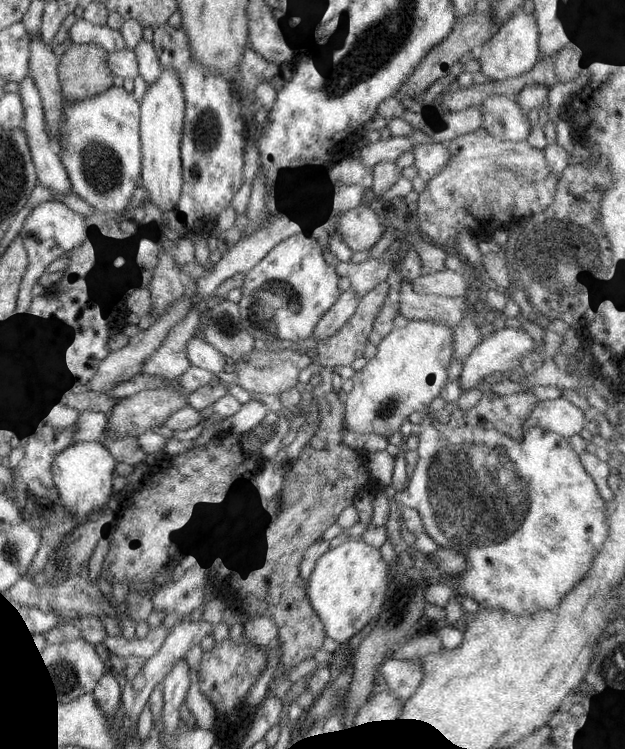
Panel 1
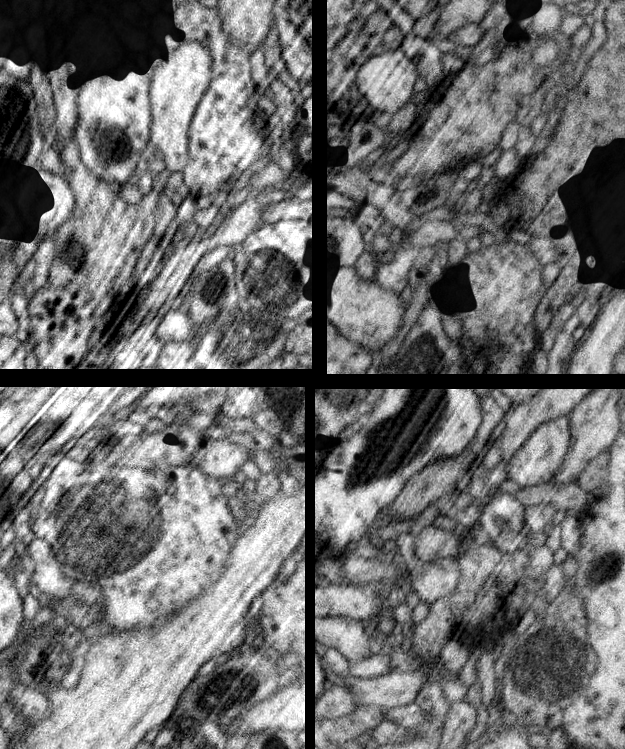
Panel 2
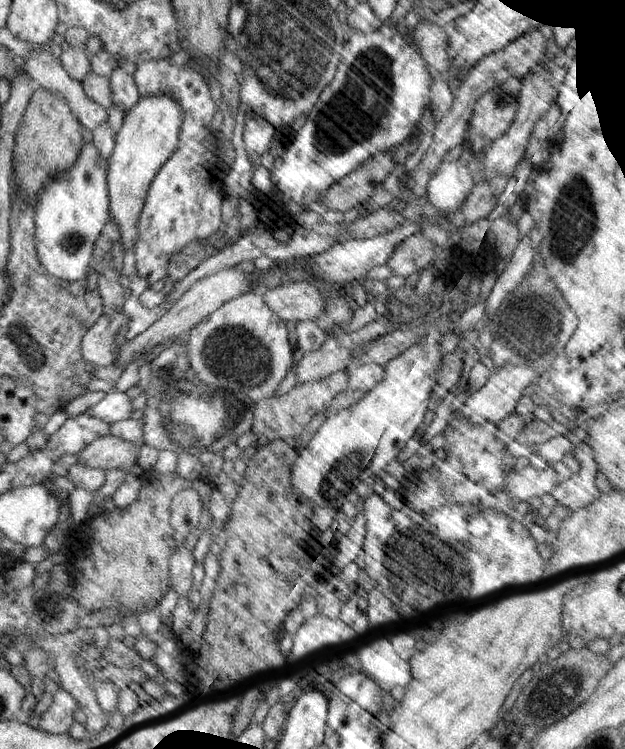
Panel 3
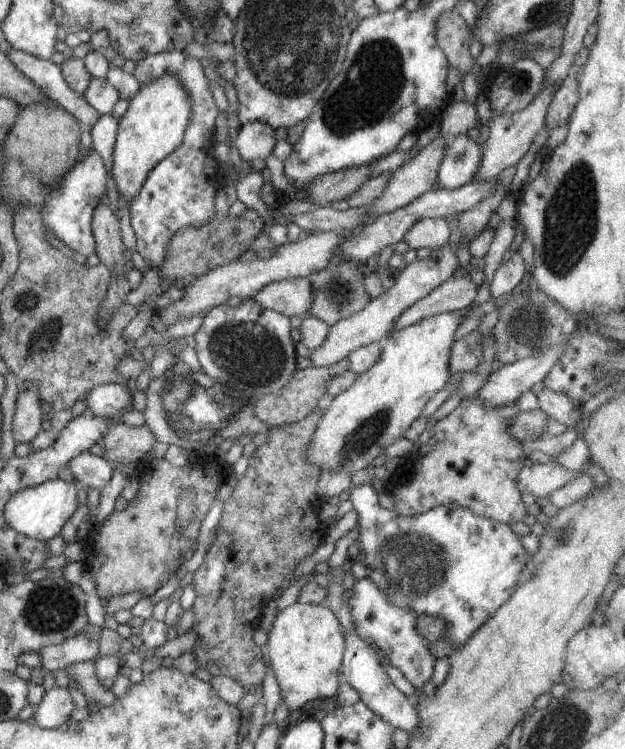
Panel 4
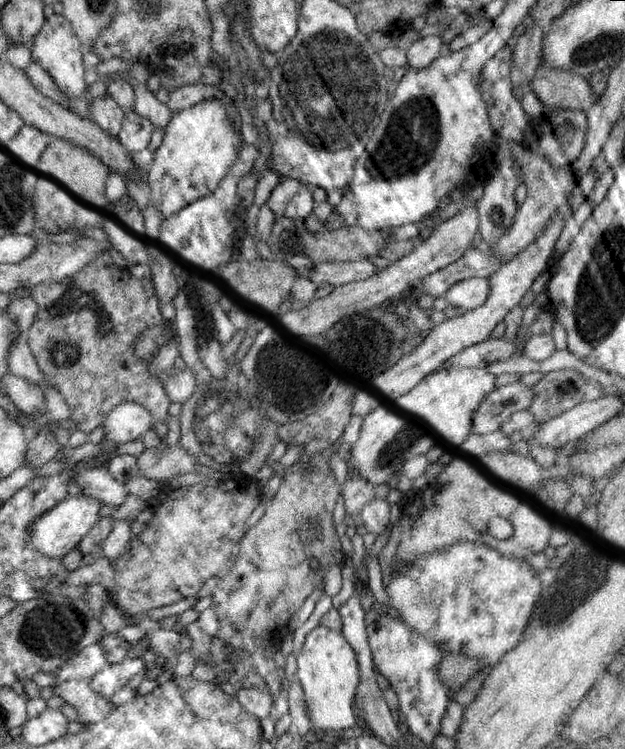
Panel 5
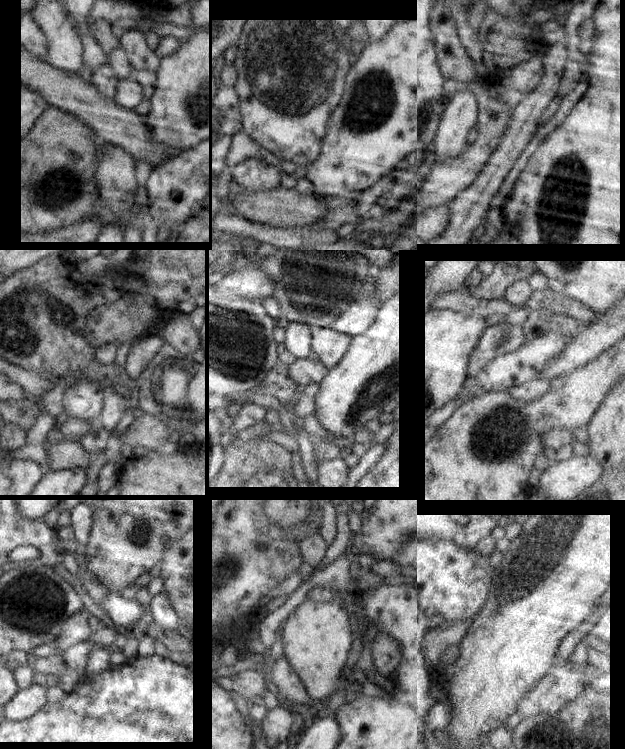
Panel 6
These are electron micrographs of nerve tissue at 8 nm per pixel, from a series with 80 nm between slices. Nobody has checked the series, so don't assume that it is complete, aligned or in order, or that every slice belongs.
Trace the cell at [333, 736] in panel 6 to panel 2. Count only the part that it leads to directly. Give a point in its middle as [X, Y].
[592, 365]

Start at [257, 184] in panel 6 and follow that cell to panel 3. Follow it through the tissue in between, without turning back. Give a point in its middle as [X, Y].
[257, 133]

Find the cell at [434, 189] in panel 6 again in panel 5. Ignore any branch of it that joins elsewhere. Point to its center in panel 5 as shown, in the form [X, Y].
[545, 189]

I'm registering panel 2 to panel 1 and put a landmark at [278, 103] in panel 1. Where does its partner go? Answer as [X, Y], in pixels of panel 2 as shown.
[295, 108]

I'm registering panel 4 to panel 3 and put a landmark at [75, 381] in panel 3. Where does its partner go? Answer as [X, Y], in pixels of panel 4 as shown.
[88, 364]

